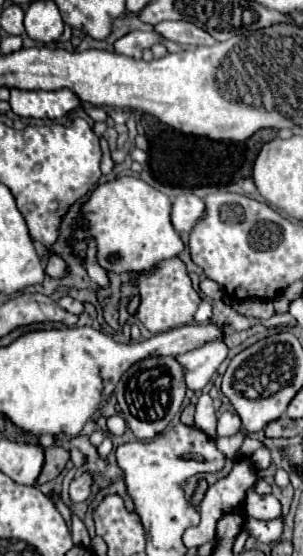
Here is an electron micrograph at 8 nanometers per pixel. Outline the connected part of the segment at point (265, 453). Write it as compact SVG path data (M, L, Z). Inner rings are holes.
M267 448L257 450L252 456L252 463L257 472L268 468L271 462L271 454Z

